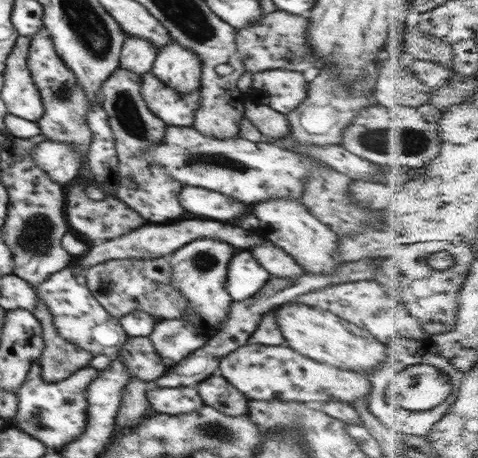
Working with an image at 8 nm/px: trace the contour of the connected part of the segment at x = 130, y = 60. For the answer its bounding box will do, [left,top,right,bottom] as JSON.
[119,35,158,77]

